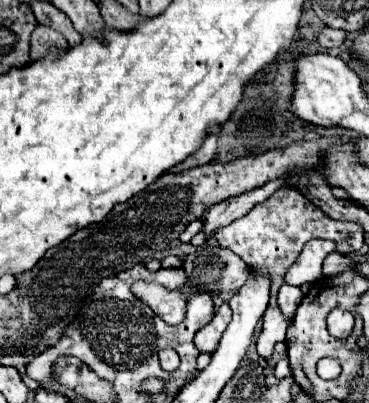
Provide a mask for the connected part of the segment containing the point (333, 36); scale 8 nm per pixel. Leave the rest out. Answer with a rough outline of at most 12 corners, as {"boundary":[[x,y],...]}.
{"boundary":[[324,28],[318,36],[320,46],[332,48],[346,40],[344,30]]}

